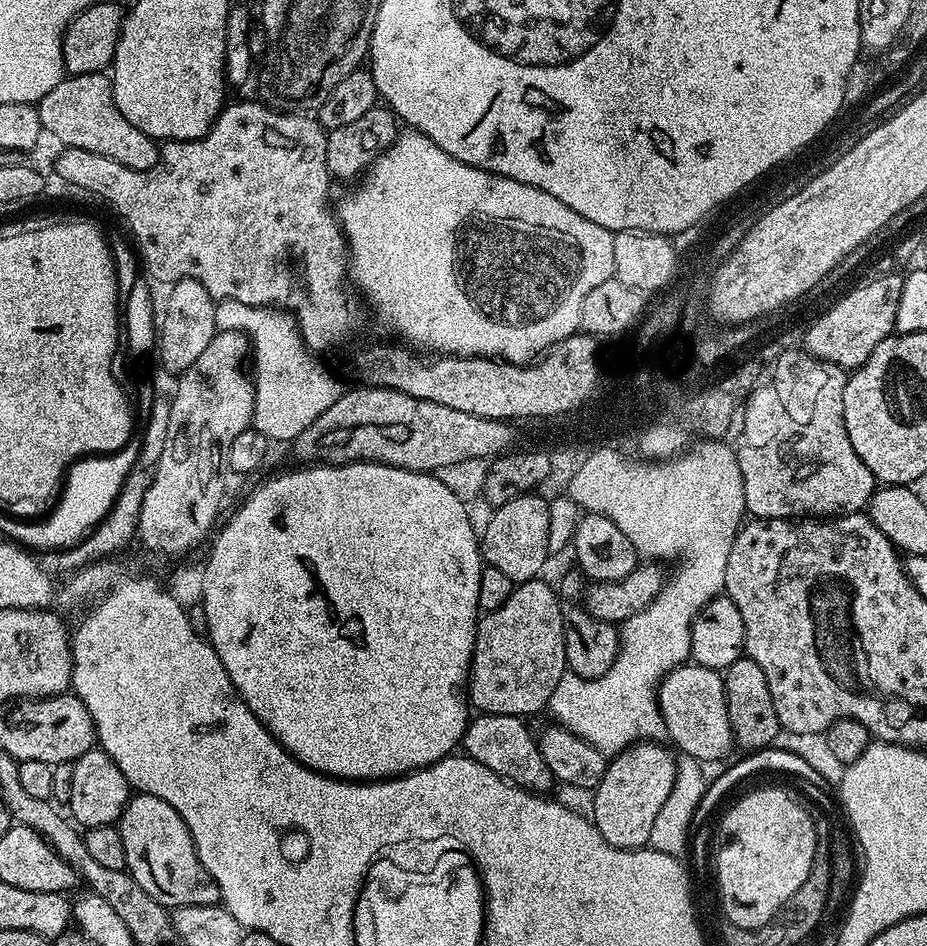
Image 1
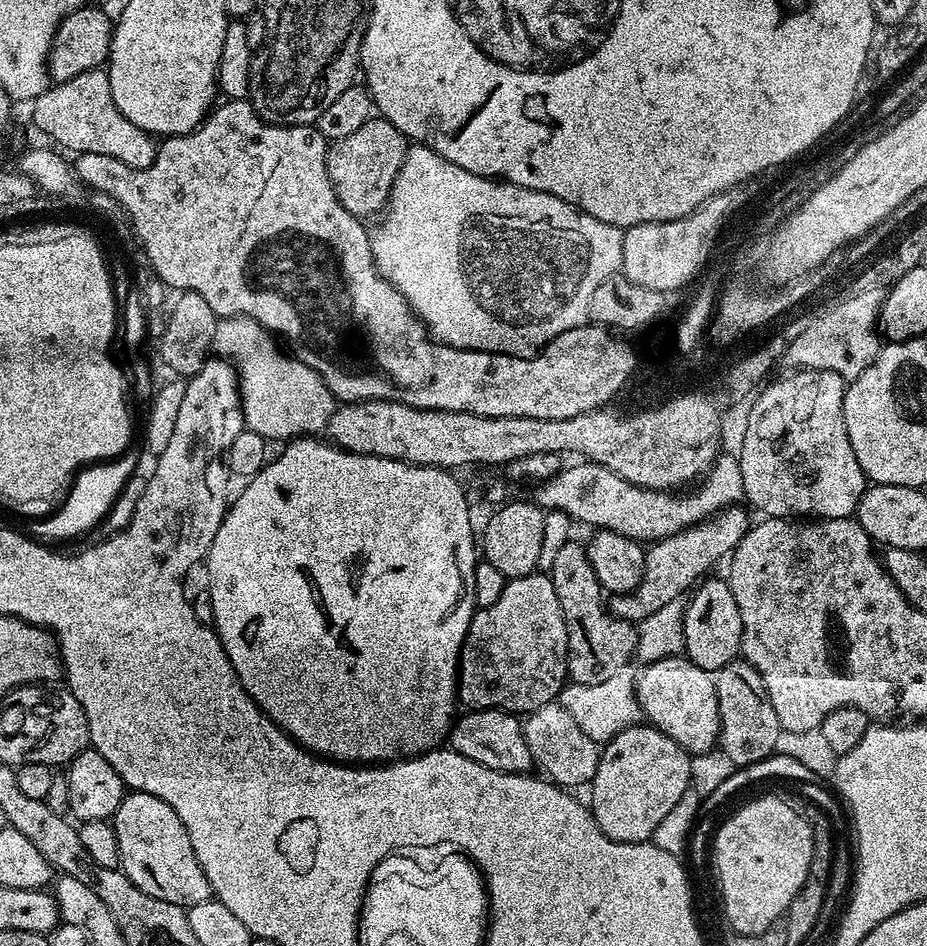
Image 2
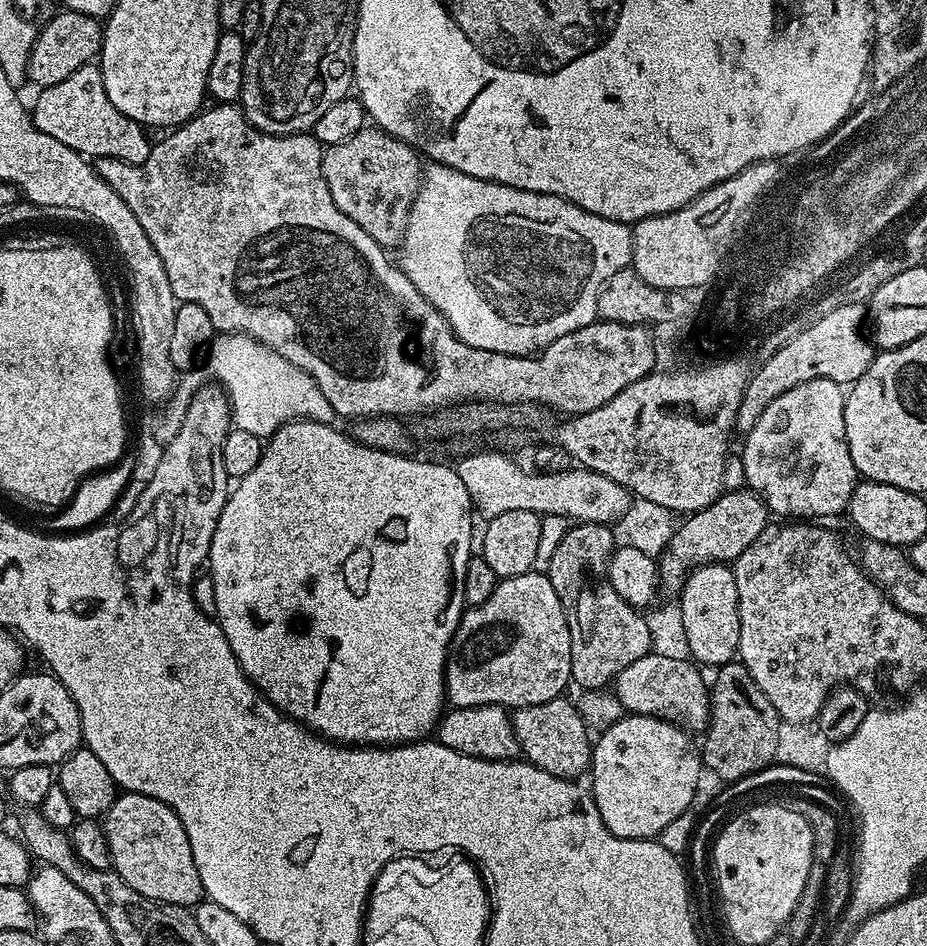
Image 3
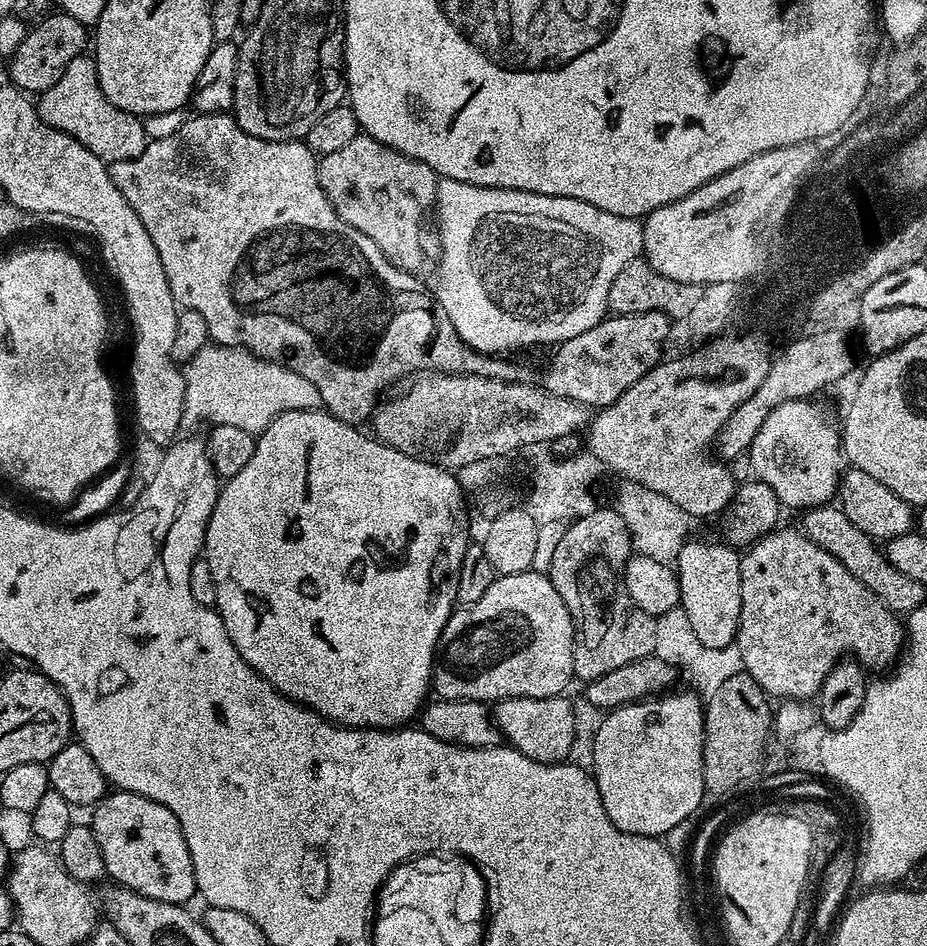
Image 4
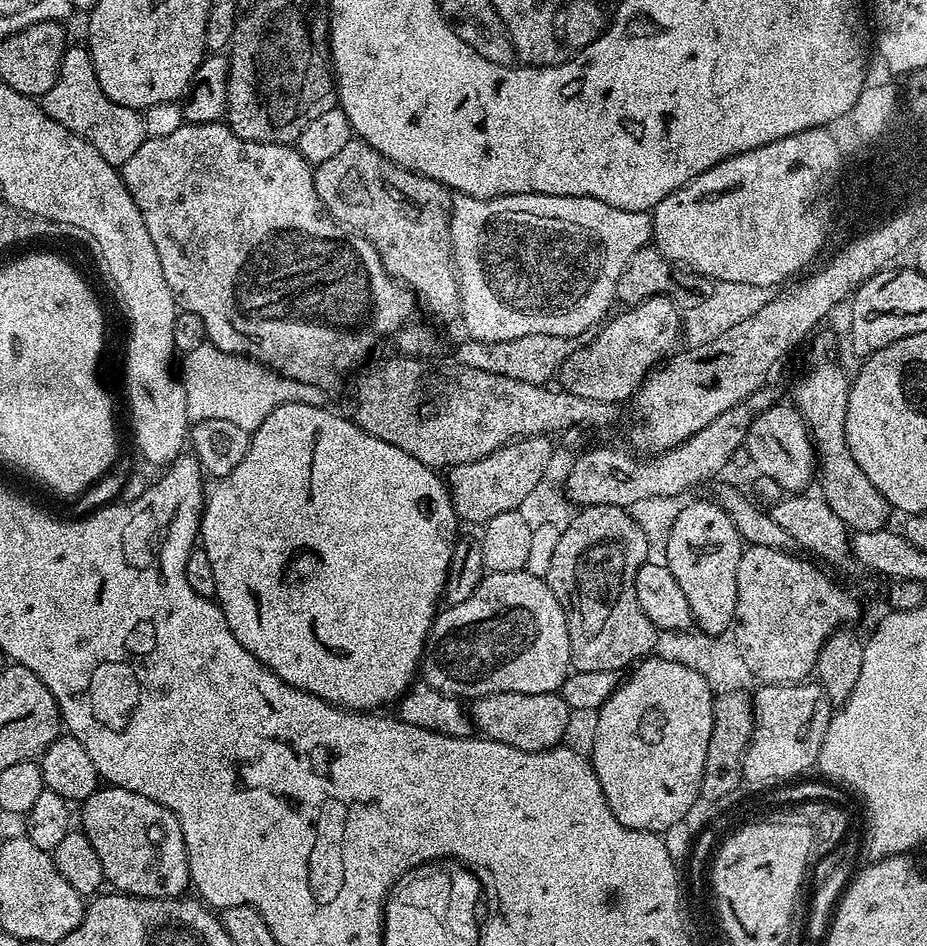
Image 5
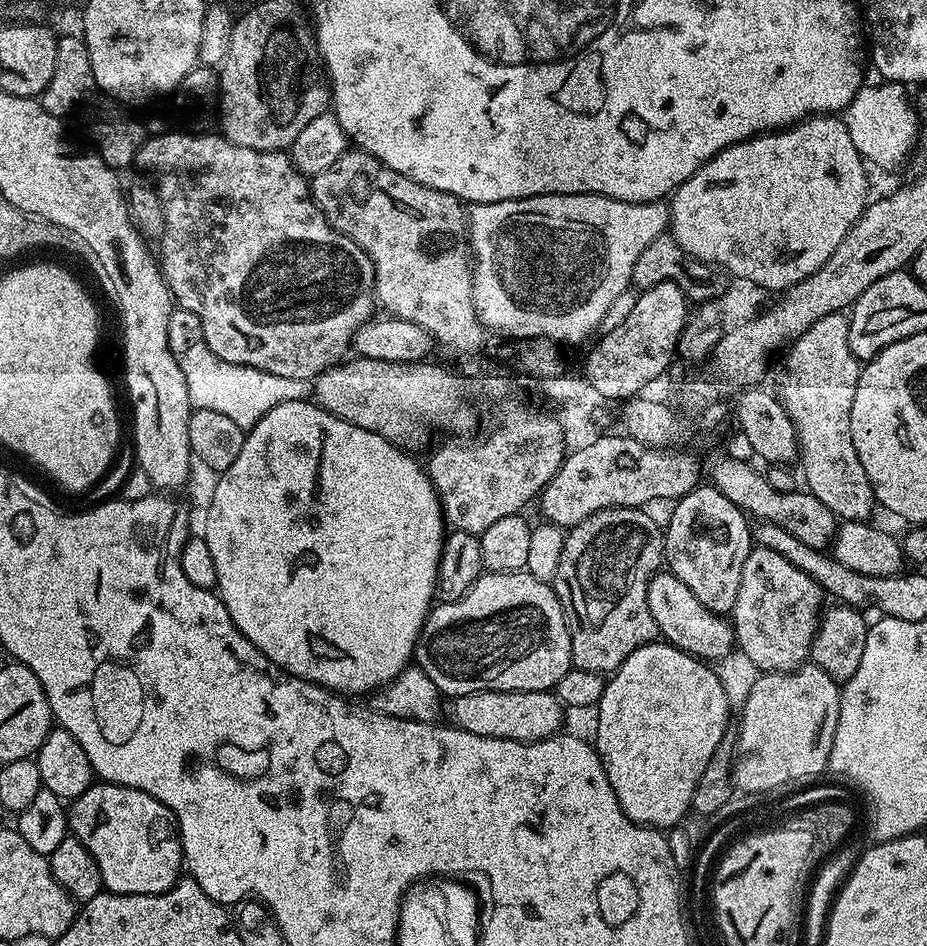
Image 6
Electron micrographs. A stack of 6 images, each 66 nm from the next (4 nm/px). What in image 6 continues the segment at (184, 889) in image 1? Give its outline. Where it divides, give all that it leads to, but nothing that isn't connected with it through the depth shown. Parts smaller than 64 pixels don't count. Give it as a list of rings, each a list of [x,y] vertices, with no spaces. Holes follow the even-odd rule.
[[[93,782],[76,800],[67,805],[68,831],[76,837],[98,862],[104,888],[110,892],[126,894],[162,894],[175,886],[182,876],[184,851],[180,845],[180,829],[176,817],[158,798],[137,788],[121,784]]]

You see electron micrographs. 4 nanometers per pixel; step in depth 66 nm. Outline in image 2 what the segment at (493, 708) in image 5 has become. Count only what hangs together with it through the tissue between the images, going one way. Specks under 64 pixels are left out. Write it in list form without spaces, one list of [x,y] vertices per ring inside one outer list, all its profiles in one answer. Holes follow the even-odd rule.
[[[553,702],[538,710],[527,713],[523,717],[524,737],[526,746],[530,746],[533,765],[553,784],[560,785],[565,790],[577,790],[591,785],[594,774],[598,774],[598,762],[602,751],[601,745],[590,738],[578,727],[578,722],[559,704]]]

